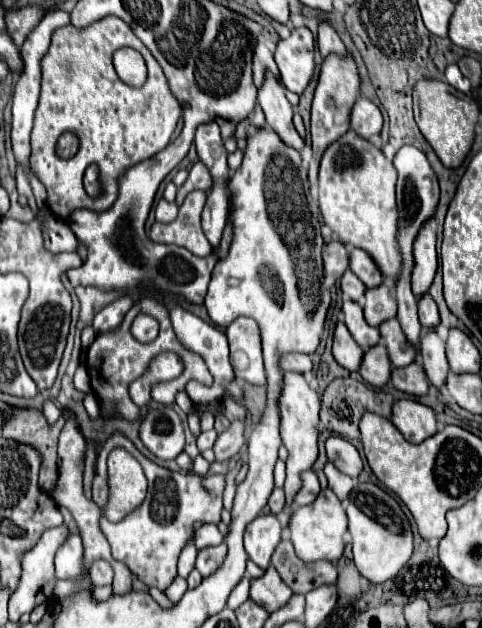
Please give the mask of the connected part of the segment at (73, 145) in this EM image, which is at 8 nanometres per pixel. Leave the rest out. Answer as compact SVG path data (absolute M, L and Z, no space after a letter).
M63 134L57 142L57 154L61 158L71 158L77 152L77 138L73 134Z

